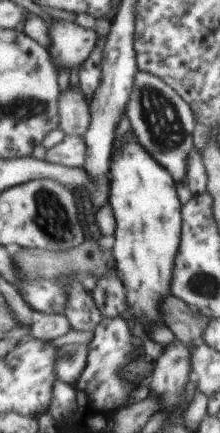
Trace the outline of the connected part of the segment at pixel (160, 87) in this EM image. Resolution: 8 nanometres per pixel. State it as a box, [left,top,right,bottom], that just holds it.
[126,70,195,183]

